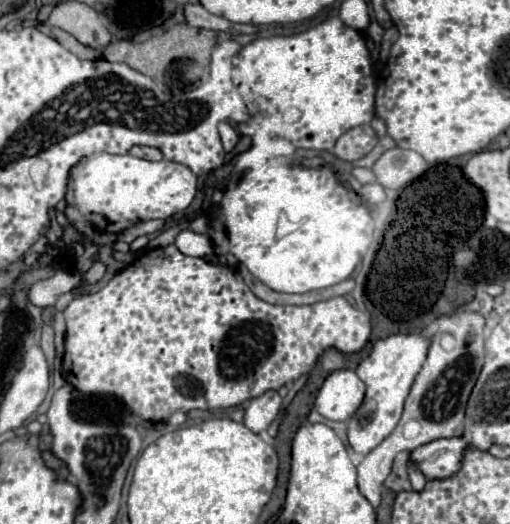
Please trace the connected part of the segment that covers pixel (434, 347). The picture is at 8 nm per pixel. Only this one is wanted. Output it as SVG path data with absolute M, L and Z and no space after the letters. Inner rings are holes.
M456 311L438 319L438 331L430 339L426 361L412 383L400 423L396 425L392 435L388 435L358 465L358 489L372 507L380 505L384 479L390 475L394 457L400 451L414 451L416 447L430 441L462 435L466 413L464 407L486 359L484 325L486 319L474 311Z

